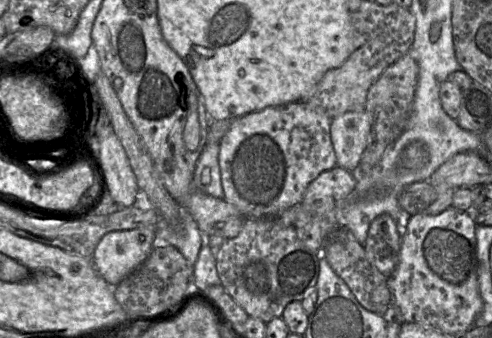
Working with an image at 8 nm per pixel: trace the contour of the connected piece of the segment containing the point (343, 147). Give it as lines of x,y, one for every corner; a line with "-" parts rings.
365,110
350,111
331,119
330,138
336,165
356,172
369,142
370,118

